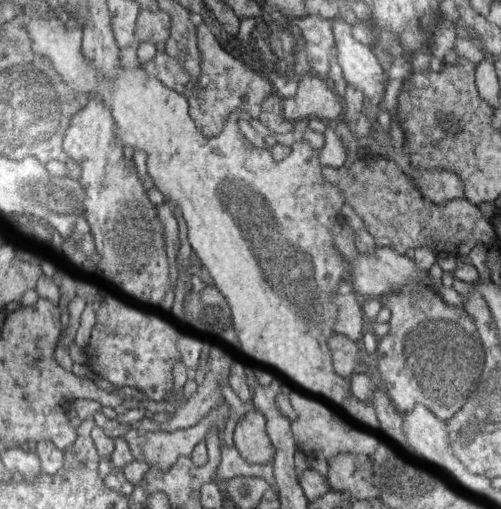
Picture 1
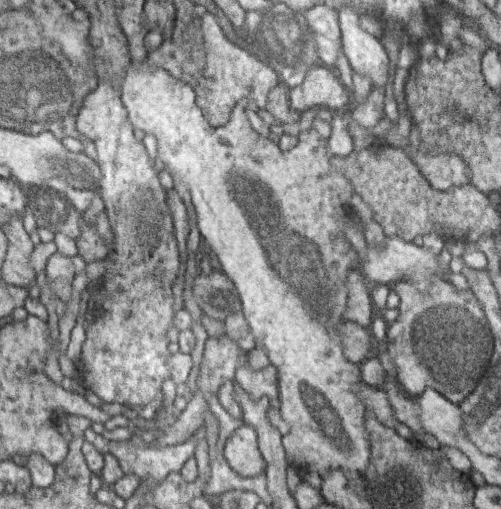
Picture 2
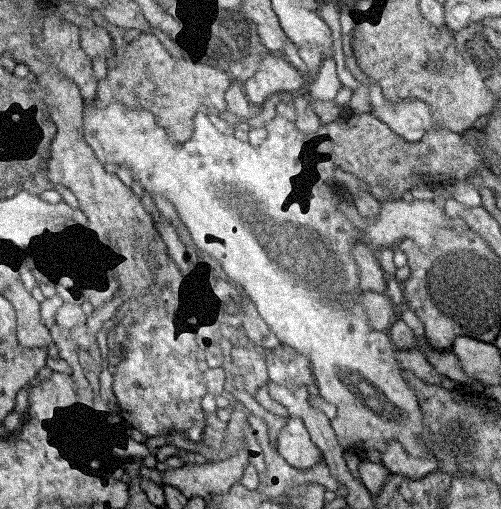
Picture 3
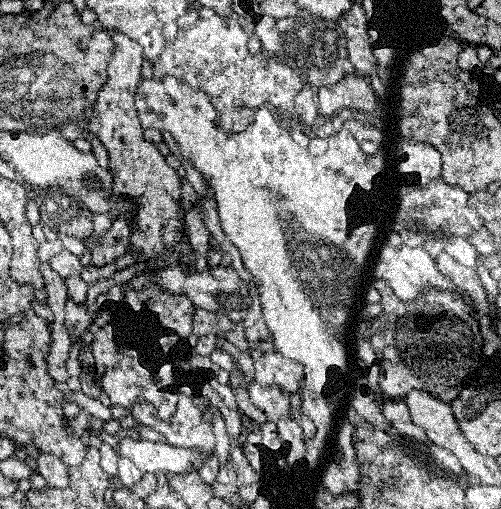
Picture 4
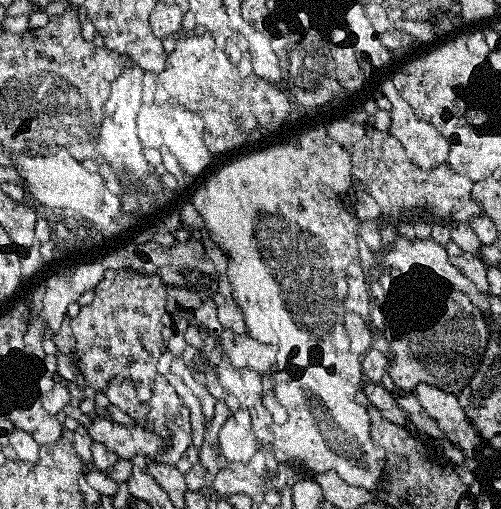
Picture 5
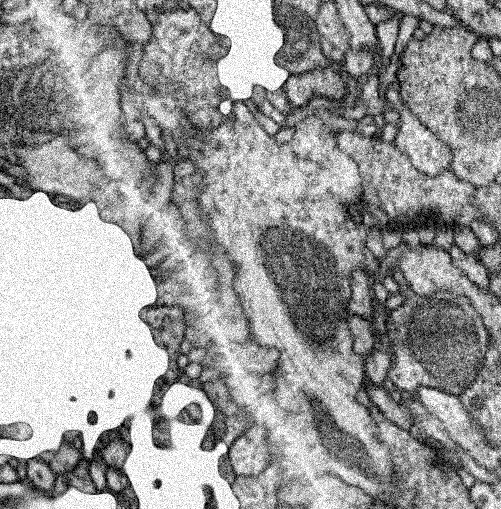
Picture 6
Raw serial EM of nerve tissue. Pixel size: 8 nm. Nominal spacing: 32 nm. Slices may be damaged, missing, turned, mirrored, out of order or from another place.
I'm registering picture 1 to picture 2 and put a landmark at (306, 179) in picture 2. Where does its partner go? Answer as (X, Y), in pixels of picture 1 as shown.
(300, 189)

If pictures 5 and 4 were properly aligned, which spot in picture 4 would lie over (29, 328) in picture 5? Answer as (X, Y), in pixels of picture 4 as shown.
(49, 349)

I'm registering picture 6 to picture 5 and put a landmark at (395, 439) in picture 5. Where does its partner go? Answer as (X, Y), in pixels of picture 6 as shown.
(396, 440)

